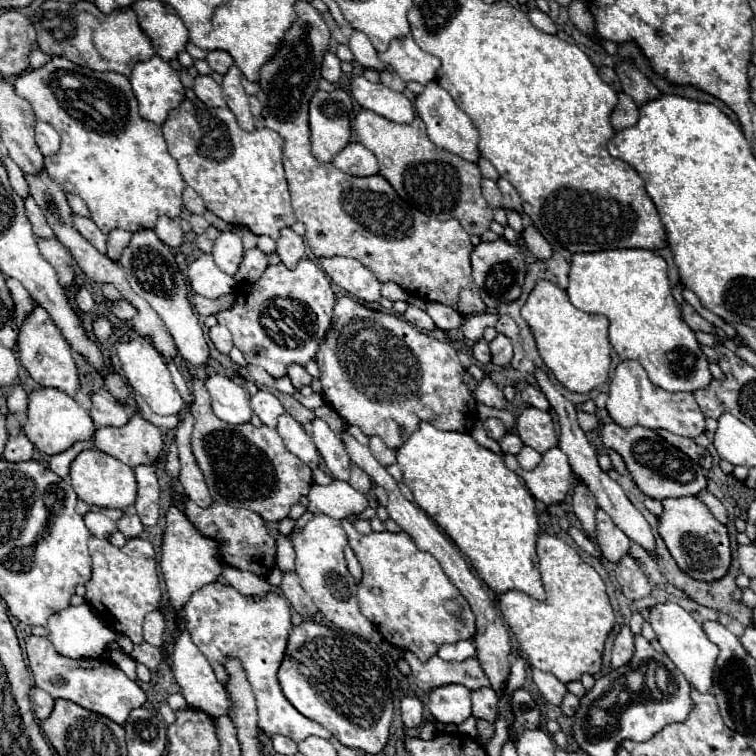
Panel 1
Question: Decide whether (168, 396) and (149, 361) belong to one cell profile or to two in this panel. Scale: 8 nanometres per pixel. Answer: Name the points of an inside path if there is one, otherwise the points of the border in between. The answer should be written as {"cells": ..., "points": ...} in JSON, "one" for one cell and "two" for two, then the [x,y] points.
{"cells":"one","points":[[151,382]]}

